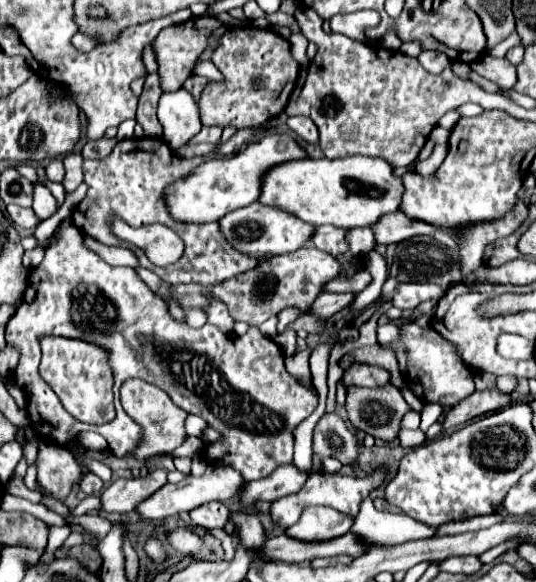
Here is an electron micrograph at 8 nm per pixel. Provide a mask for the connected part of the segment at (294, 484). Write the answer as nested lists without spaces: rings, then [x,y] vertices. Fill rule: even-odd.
[[[313,455],[313,465],[309,471],[299,471],[293,463],[277,467],[271,475],[259,481],[249,481],[243,485],[239,499],[243,501],[241,507],[251,505],[253,501],[273,501],[281,499],[285,495],[291,495],[303,487],[307,481],[307,475],[321,471],[321,459],[319,455]]]

